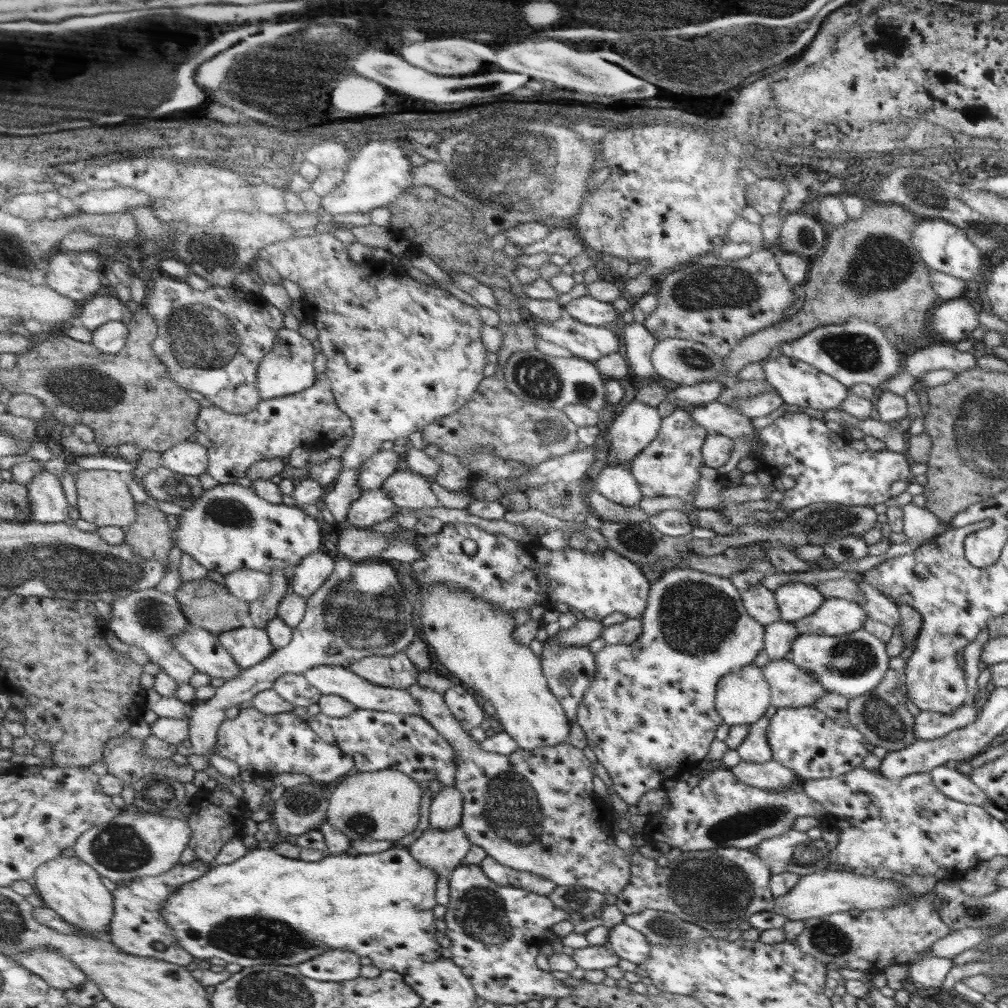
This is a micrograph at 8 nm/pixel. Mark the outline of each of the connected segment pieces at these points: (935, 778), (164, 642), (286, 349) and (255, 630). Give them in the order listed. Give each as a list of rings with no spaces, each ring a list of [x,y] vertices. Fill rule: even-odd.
[[[945,765],[934,768],[929,772],[933,786],[940,792],[943,793],[947,798],[961,801],[969,804],[976,804],[981,806],[987,802],[991,803],[986,799],[986,796],[969,780],[969,775],[962,774],[958,770],[947,768]]]
[[[157,588],[130,592],[126,598],[116,600],[111,615],[112,618],[106,625],[108,630],[112,630],[126,644],[142,648],[150,656],[150,662],[164,667],[180,684],[192,682],[192,676],[198,669],[176,648],[175,641],[172,640],[172,637],[182,635],[192,627],[188,614],[184,612],[184,604],[180,604],[178,596],[163,593]]]
[[[284,328],[280,331],[279,342],[276,342],[274,349],[264,357],[264,363],[258,371],[259,392],[263,400],[293,396],[315,387],[319,380],[314,366],[316,351],[312,341],[304,338],[299,330]]]
[[[250,624],[236,630],[222,632],[218,637],[243,670],[262,664],[278,649],[266,629]]]

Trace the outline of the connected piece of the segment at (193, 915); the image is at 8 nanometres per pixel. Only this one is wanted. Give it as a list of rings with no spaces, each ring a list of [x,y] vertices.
[[[262,845],[250,850],[249,854],[234,862],[233,864],[216,865],[211,868],[207,875],[201,879],[194,880],[191,883],[184,884],[176,895],[168,899],[167,906],[164,907],[164,916],[172,924],[174,934],[178,936],[180,944],[192,952],[200,960],[210,960],[210,958],[222,958],[230,964],[239,964],[242,967],[258,967],[260,965],[286,965],[298,966],[304,961],[312,960],[312,957],[318,956],[332,949],[344,949],[358,953],[360,956],[368,956],[374,965],[382,970],[397,970],[401,973],[408,973],[412,968],[414,958],[426,960],[428,962],[436,961],[442,957],[442,946],[436,939],[436,914],[434,909],[438,906],[438,877],[434,870],[425,868],[409,852],[408,848],[392,847],[387,852],[380,852],[372,855],[358,856],[335,856],[329,855],[321,862],[306,861],[300,858],[287,858],[279,854],[273,846]]]

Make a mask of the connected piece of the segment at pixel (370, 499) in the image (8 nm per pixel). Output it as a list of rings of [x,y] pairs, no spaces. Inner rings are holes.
[[[384,488],[377,492],[366,491],[352,505],[349,521],[355,527],[364,529],[375,526],[376,523],[390,520],[398,512],[398,505]]]

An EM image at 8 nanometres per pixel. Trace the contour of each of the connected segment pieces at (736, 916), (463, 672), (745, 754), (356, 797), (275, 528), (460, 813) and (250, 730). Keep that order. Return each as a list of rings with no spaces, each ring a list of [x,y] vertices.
[[[717,848],[714,850],[683,852],[669,865],[654,858],[646,858],[642,852],[631,854],[632,882],[619,894],[617,905],[626,914],[640,914],[645,910],[674,912],[680,918],[704,928],[706,935],[713,930],[732,930],[747,922],[756,912],[770,911],[774,896],[769,888],[771,871],[766,862],[754,852],[744,848]]]
[[[434,583],[432,587],[421,587],[424,600],[422,628],[426,641],[435,650],[439,660],[455,675],[456,681],[465,682],[471,690],[481,694],[496,708],[495,717],[505,730],[525,750],[546,748],[567,743],[570,736],[571,720],[563,702],[551,689],[543,660],[516,637],[518,620],[514,613],[506,611],[498,603],[476,597],[468,587]]]
[[[767,713],[751,726],[749,736],[735,749],[742,761],[764,763],[773,760],[765,738],[765,731],[769,724],[766,715]]]
[[[384,770],[377,772],[359,772],[348,776],[338,787],[332,796],[332,808],[329,810],[328,822],[342,830],[350,840],[390,840],[398,841],[416,832],[420,824],[420,809],[423,798],[423,791],[418,781],[414,781],[412,776],[396,770]]]
[[[220,483],[208,489],[194,508],[180,514],[179,524],[173,532],[174,546],[223,576],[240,569],[267,573],[278,568],[287,570],[325,548],[319,534],[322,532],[319,518],[310,516],[297,504],[268,502],[254,488],[236,483]]]
[[[457,786],[442,789],[434,798],[430,809],[431,827],[436,830],[456,830],[464,818],[464,796]]]
[[[249,707],[242,709],[238,717],[233,720],[227,719],[219,733],[217,755],[230,759],[237,763],[241,771],[250,771],[255,776],[271,778],[276,774],[302,773],[313,778],[314,782],[331,783],[354,770],[355,758],[343,752],[338,745],[324,741],[318,733],[312,729],[307,718],[296,716],[292,712],[280,714],[266,714],[258,708]]]

